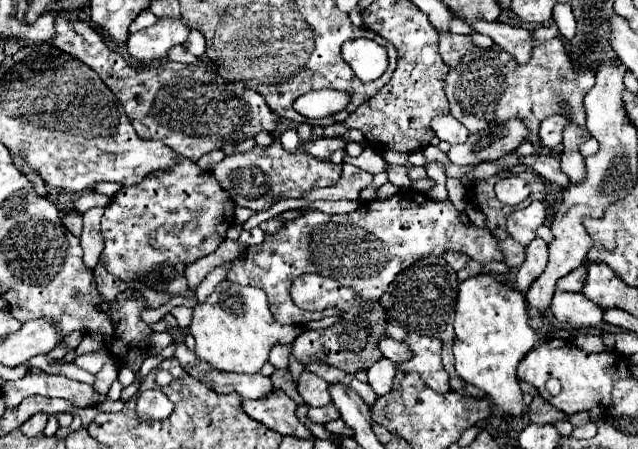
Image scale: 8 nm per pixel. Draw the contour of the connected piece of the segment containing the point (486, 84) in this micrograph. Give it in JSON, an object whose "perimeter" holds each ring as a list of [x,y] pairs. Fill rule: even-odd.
{"perimeter":[[[533,37],[533,53],[525,65],[519,65],[503,49],[467,53],[455,69],[449,69],[445,77],[445,95],[449,99],[449,113],[459,119],[469,133],[489,133],[493,125],[505,125],[507,119],[519,119],[529,129],[525,141],[541,145],[539,123],[551,115],[565,111],[572,123],[585,125],[583,97],[593,85],[595,73],[573,67],[559,37],[547,41]]]}

